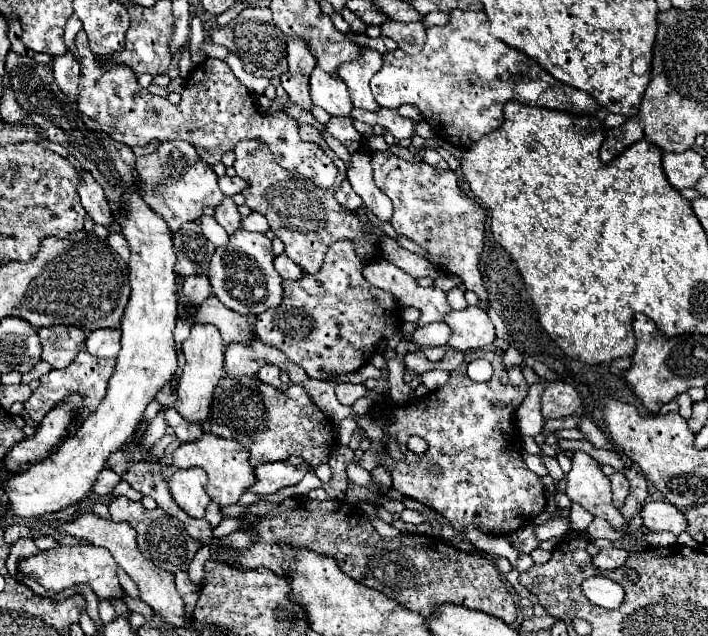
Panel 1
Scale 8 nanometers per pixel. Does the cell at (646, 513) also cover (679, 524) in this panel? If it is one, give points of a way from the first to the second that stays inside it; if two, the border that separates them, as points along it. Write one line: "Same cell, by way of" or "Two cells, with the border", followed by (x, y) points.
Same cell, by way of (663, 519)

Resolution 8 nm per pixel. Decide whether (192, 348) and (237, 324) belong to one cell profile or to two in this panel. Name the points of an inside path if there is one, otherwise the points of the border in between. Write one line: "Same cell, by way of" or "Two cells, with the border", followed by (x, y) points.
Two cells, with the border (182, 344), (190, 335), (191, 325), (202, 323), (211, 324), (219, 328), (225, 347)

